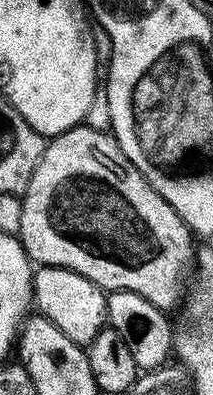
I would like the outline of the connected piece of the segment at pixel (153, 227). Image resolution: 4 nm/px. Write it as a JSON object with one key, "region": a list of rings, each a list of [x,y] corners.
{"region":[[[90,125],[73,126],[71,130],[66,130],[63,134],[53,135],[46,142],[44,152],[32,172],[32,180],[28,180],[25,192],[20,195],[24,212],[20,216],[20,232],[17,237],[20,239],[22,247],[26,249],[26,255],[30,258],[31,263],[38,266],[68,268],[72,272],[92,280],[103,292],[112,290],[136,292],[140,296],[144,296],[144,300],[148,300],[148,304],[156,304],[156,308],[167,312],[173,311],[173,306],[181,298],[183,301],[182,281],[185,280],[189,270],[191,273],[192,263],[196,258],[194,242],[190,239],[192,231],[185,220],[172,208],[172,204],[168,204],[168,200],[164,200],[164,196],[160,196],[160,192],[156,192],[156,188],[152,188],[152,184],[148,184],[146,177],[136,168],[136,164],[132,164],[132,160],[128,160],[128,156],[124,156],[124,152],[113,133],[107,132],[105,129],[103,129],[104,131],[97,130],[96,127]]]}

